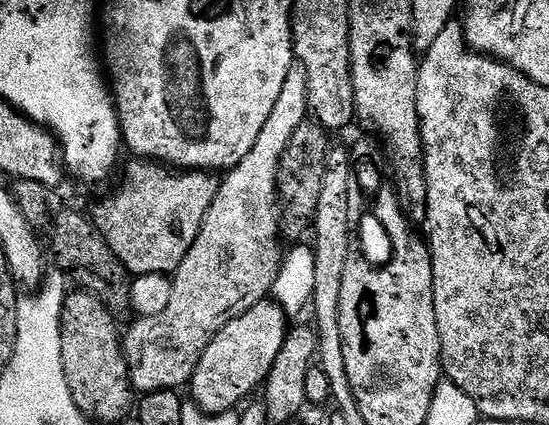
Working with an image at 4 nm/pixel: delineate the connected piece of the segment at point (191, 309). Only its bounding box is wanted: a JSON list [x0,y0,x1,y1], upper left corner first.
[123,64,309,396]

